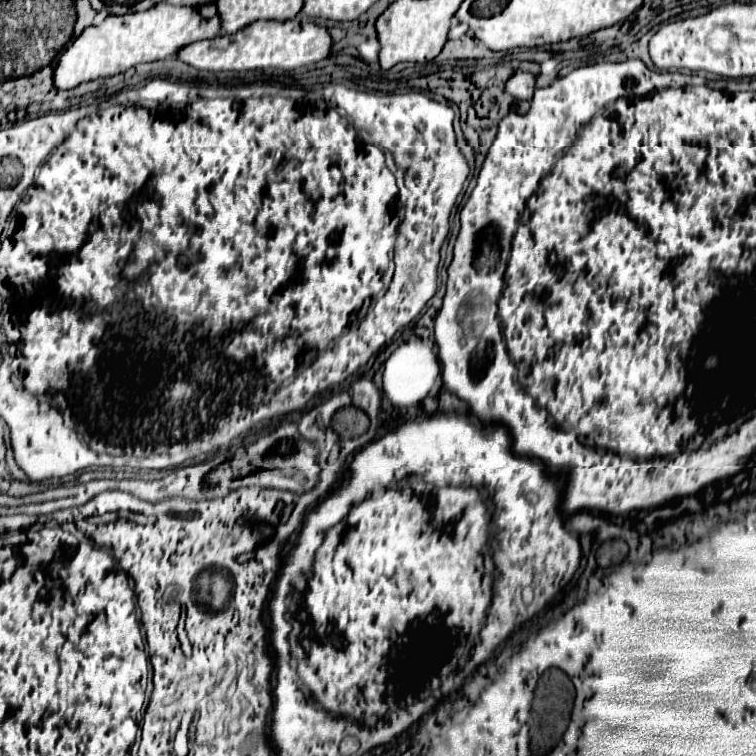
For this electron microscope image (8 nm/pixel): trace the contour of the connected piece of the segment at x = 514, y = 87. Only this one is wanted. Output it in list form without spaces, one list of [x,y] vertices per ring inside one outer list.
[[[516,73],[508,83],[506,91],[514,95],[516,99],[532,99],[534,89],[536,89],[536,75],[534,73]]]

